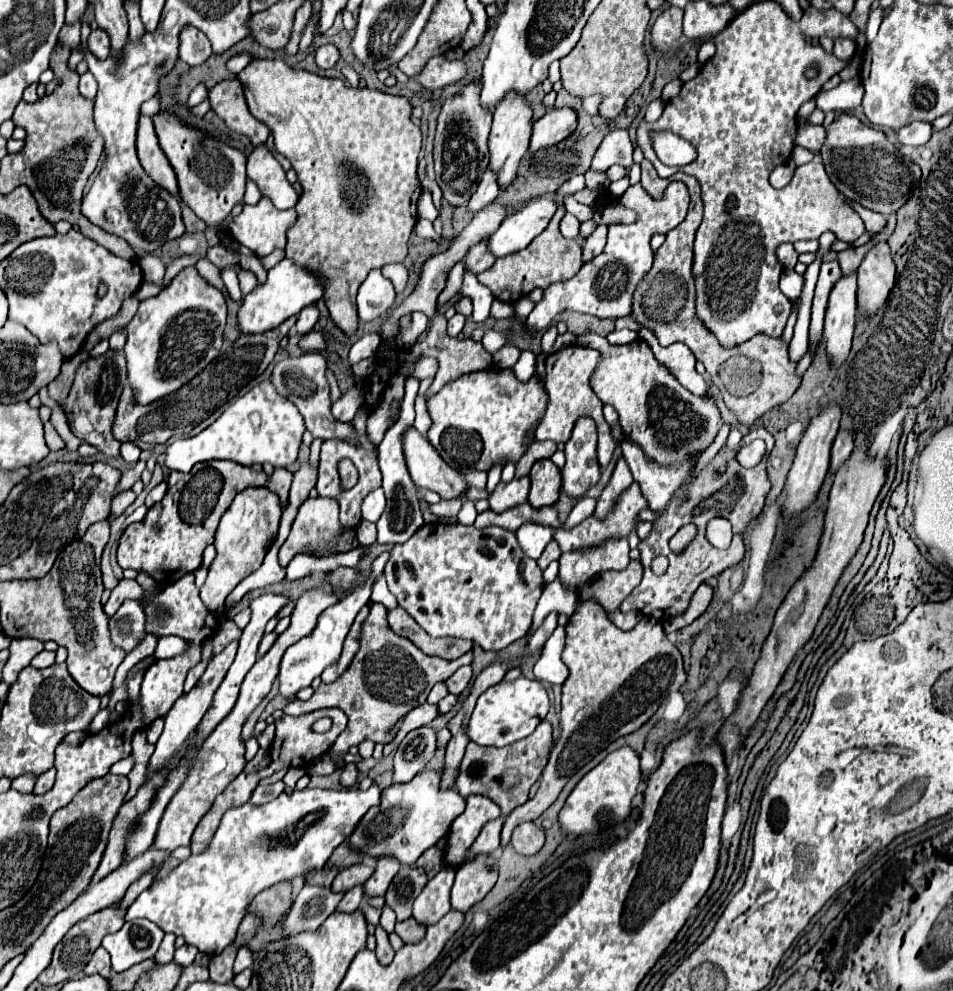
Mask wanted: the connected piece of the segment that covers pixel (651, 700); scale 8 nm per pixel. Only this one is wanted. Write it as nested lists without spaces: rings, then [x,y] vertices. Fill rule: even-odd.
[[[579,601],[577,613],[565,627],[567,637],[561,653],[563,663],[569,667],[569,677],[563,683],[561,692],[561,735],[551,749],[537,795],[525,805],[513,809],[513,813],[505,819],[501,847],[509,843],[517,825],[535,821],[549,805],[555,803],[571,773],[589,763],[603,749],[603,745],[607,747],[615,739],[637,731],[657,711],[661,697],[667,697],[671,689],[679,689],[685,683],[687,675],[681,653],[665,637],[657,619],[642,618],[640,626],[631,631],[621,631],[607,619],[605,609],[595,605],[595,601]]]

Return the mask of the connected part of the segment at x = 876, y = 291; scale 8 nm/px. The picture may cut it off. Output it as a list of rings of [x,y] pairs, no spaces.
[[[879,241],[867,251],[857,269],[857,279],[859,309],[865,315],[873,315],[887,299],[889,289],[895,281],[895,265],[889,253],[889,245],[885,241]]]

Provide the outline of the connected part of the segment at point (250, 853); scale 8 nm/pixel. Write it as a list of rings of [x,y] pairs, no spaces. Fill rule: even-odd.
[[[373,783],[367,791],[361,791],[357,787],[339,789],[339,791],[293,789],[291,793],[281,793],[277,799],[265,805],[245,803],[233,807],[223,815],[221,825],[215,837],[211,839],[209,847],[203,853],[191,855],[189,859],[181,861],[173,869],[173,873],[169,873],[165,879],[155,881],[149,889],[145,889],[131,903],[125,919],[131,921],[137,917],[145,917],[157,923],[165,933],[175,933],[177,937],[183,937],[187,945],[193,945],[201,953],[215,957],[235,941],[237,927],[247,913],[247,905],[253,901],[257,893],[273,887],[275,883],[303,877],[311,869],[321,869],[331,857],[333,849],[339,847],[355,831],[361,817],[379,801],[381,801],[381,789],[377,783]]]

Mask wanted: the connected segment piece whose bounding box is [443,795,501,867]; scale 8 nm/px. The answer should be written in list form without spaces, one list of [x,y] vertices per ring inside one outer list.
[[[473,795],[467,797],[467,807],[461,817],[457,817],[449,829],[447,845],[445,845],[445,865],[457,867],[461,861],[465,861],[465,855],[473,841],[477,839],[481,827],[493,819],[501,817],[499,807],[489,801],[487,797]]]

